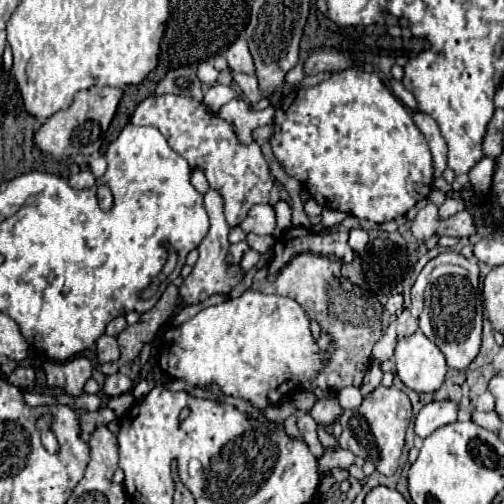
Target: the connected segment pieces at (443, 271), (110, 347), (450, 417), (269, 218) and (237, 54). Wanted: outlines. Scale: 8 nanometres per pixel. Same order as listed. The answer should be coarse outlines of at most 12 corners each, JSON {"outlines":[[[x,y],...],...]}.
{"outlines":[[[479,265],[433,267],[417,319],[451,369],[481,345]],[[101,335],[97,339],[97,361],[119,359],[117,337]],[[451,399],[427,403],[415,417],[415,433],[429,437],[457,421]],[[253,205],[239,225],[245,233],[271,235],[275,211]],[[239,37],[227,51],[233,71],[255,73],[253,57],[245,37]]]}

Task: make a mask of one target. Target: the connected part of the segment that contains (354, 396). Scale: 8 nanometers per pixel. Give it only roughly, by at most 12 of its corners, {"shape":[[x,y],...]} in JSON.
{"shape":[[357,387],[337,393],[343,409],[357,409],[363,395]]}

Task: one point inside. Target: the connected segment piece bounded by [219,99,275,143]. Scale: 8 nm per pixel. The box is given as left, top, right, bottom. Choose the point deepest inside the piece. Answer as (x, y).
(241, 117)

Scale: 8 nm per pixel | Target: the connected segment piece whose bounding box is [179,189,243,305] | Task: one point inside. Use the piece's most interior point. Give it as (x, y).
(210, 275)

